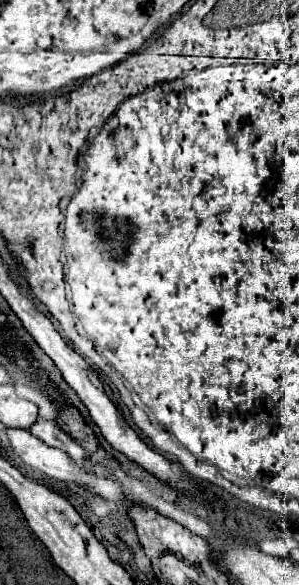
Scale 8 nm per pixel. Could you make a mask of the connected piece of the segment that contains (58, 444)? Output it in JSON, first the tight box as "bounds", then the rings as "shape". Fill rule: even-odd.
{"bounds":[29,418,87,462],"shape":[[[39,418],[29,428],[29,432],[33,436],[37,436],[39,440],[43,440],[47,446],[53,446],[53,448],[59,448],[59,450],[67,452],[75,462],[83,462],[83,458],[87,456],[87,452],[69,434],[65,434],[59,426],[55,426],[53,422],[47,422],[47,420]]]}

